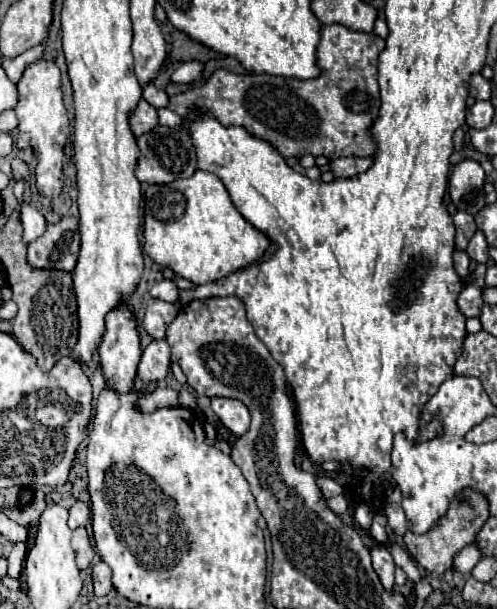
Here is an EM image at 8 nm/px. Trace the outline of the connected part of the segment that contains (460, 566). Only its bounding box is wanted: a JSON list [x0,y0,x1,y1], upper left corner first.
[453,544,481,574]

